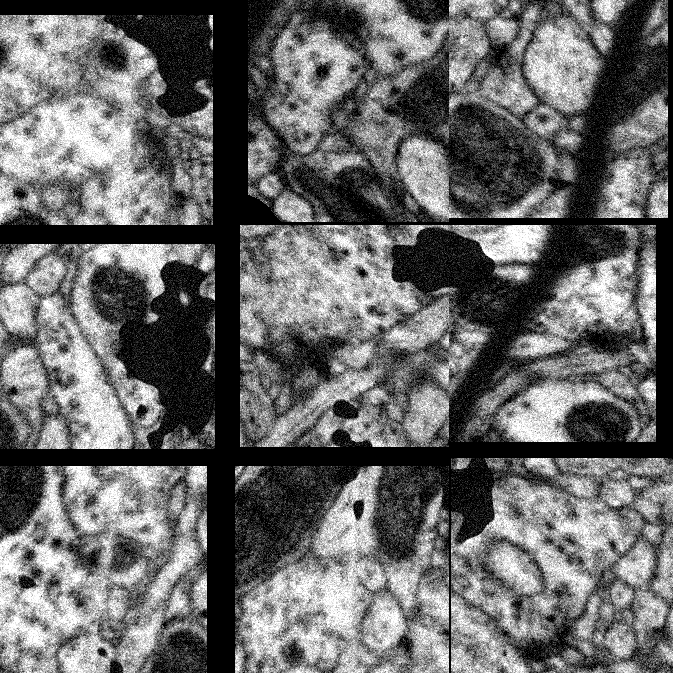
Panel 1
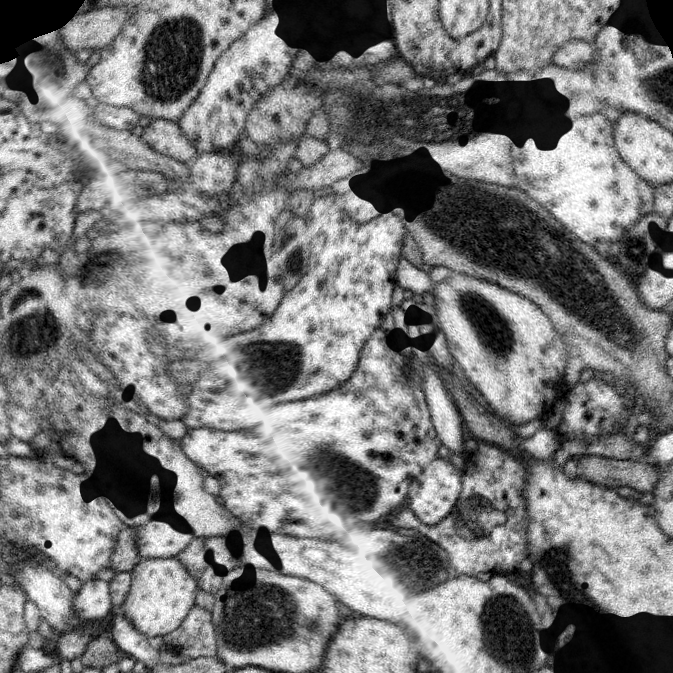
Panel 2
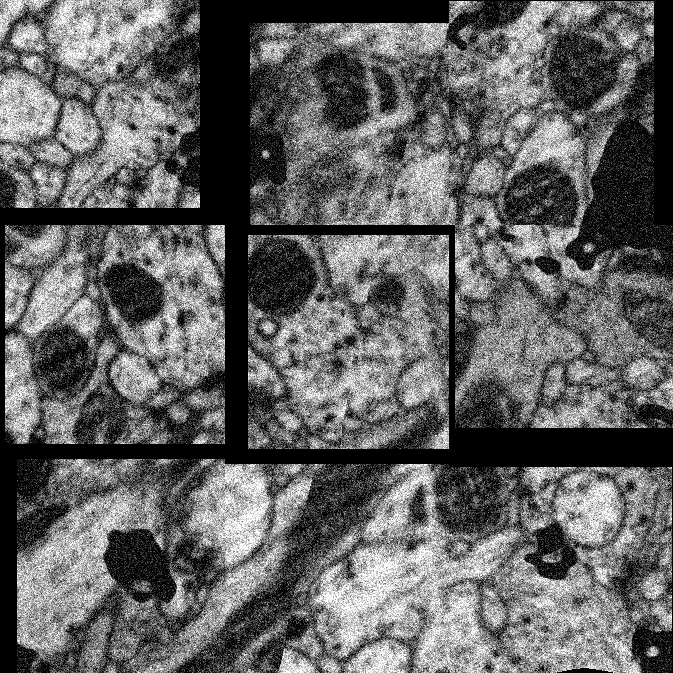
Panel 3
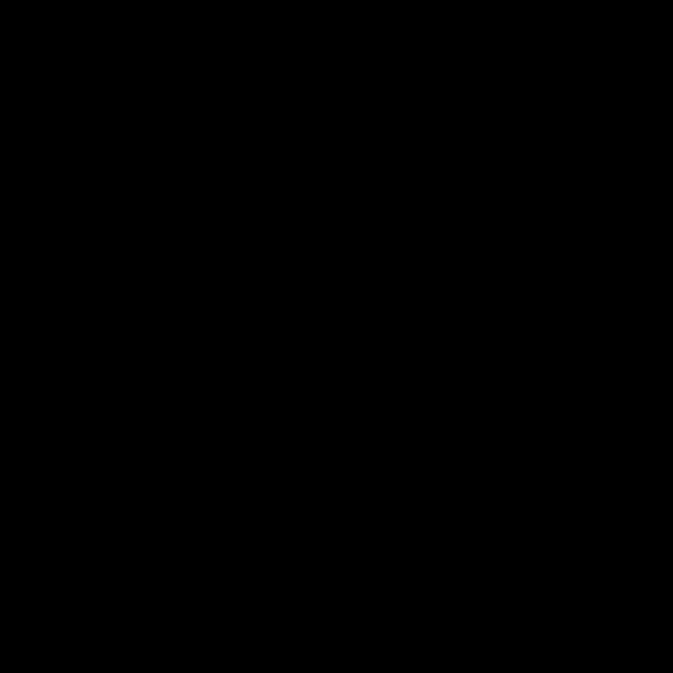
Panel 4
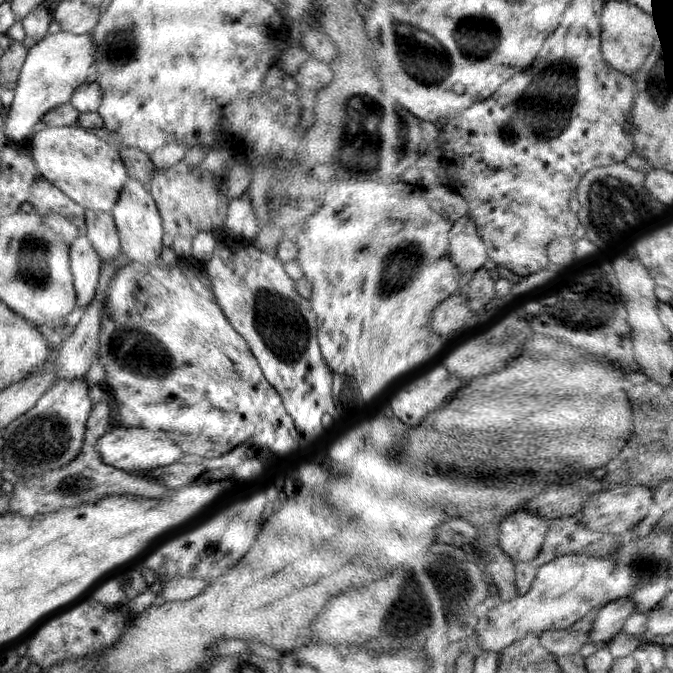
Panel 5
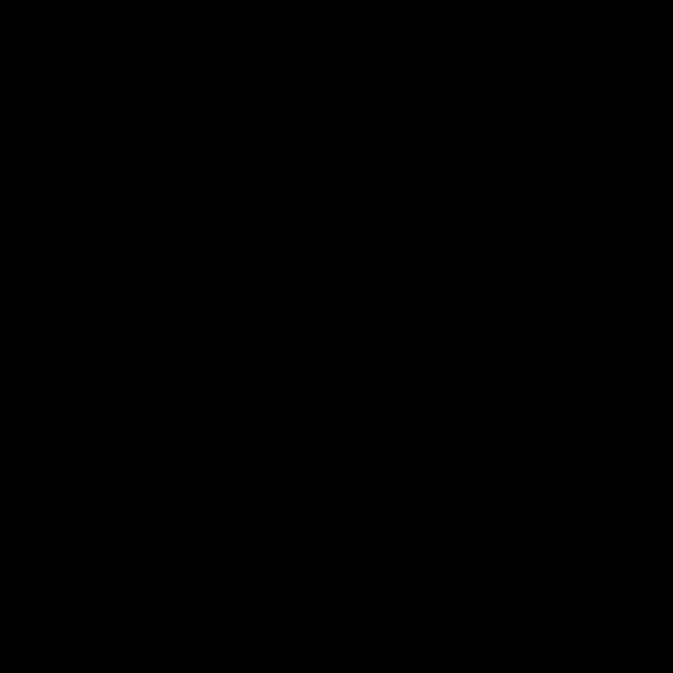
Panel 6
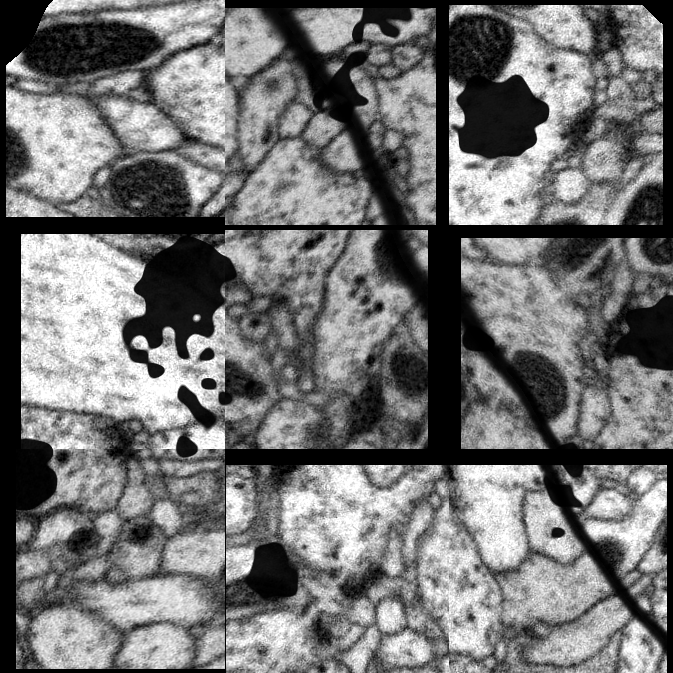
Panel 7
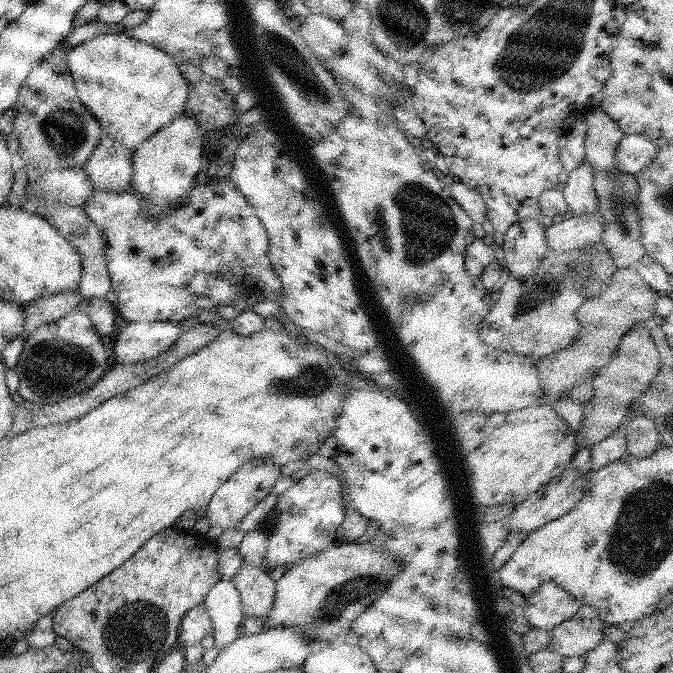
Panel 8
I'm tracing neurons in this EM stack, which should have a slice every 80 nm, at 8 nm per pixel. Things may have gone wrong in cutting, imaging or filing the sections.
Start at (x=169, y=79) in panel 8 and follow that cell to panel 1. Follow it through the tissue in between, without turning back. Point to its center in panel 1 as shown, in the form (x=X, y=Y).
(x=566, y=70)

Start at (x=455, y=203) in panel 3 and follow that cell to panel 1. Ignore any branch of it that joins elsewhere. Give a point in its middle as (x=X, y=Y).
(x=18, y=305)

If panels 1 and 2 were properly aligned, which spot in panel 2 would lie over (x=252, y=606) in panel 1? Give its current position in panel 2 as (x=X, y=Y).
(x=590, y=222)

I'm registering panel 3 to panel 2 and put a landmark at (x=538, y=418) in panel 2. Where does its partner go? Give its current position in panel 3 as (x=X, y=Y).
(x=180, y=532)

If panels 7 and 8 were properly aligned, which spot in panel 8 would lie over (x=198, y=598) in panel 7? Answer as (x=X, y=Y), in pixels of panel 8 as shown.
(x=335, y=618)

